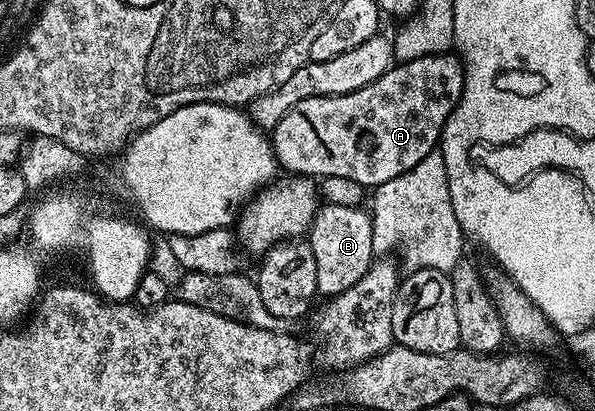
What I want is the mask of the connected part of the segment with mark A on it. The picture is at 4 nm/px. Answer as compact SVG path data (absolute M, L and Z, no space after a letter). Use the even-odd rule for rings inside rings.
M441 52L435 56L416 58L412 62L404 62L403 64L395 63L387 72L380 74L380 78L376 78L376 82L372 82L352 94L317 96L316 98L304 98L304 102L296 102L296 106L292 106L292 110L288 110L288 114L284 114L284 118L280 118L280 122L275 126L272 133L274 158L278 162L279 169L285 170L287 168L285 171L295 176L308 176L311 178L329 178L335 176L336 178L344 178L345 180L356 182L366 190L379 188L384 182L392 182L392 178L404 174L408 170L412 170L412 166L416 166L416 162L420 162L420 158L431 155L439 147L446 120L452 114L454 107L460 102L460 94L462 93L463 86L463 61L457 55L450 52Z

